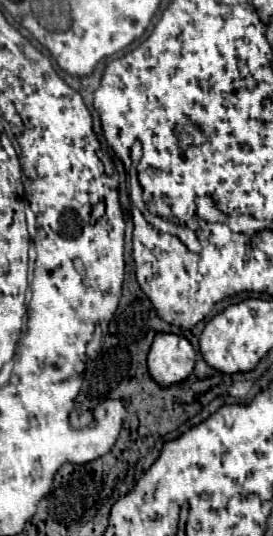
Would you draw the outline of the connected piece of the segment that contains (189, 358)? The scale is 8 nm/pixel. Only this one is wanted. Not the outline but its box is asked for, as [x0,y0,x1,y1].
[147,333,195,387]

